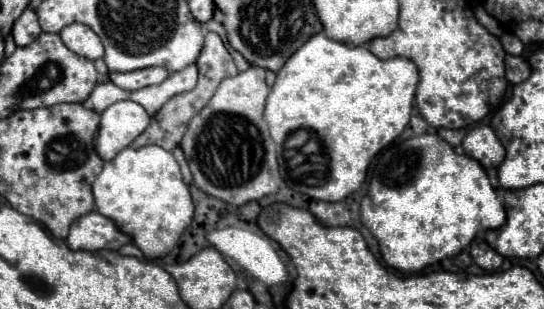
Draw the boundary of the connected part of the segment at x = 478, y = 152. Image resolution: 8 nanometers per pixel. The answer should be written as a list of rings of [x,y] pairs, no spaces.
[[[489,125],[473,127],[467,137],[461,143],[467,157],[477,159],[485,169],[487,167],[499,167],[505,159],[505,147],[501,145],[499,137]]]

